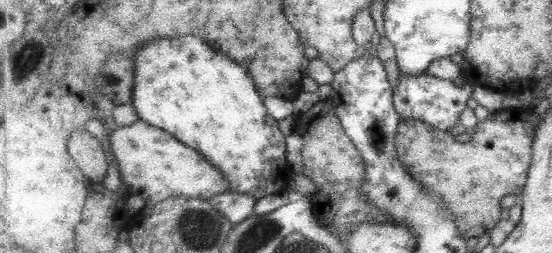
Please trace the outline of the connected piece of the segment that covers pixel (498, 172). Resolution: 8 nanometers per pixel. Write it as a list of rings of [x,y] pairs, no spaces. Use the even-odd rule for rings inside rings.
[[[491,114],[486,121],[479,121],[471,131],[471,139],[460,143],[454,135],[446,130],[440,130],[420,119],[404,121],[399,125],[397,135],[397,151],[406,169],[416,182],[428,191],[445,199],[449,211],[453,214],[461,230],[462,237],[480,236],[498,226],[502,221],[502,201],[508,195],[521,197],[529,181],[529,171],[533,164],[534,140],[536,140],[536,121],[504,121],[502,117]]]

